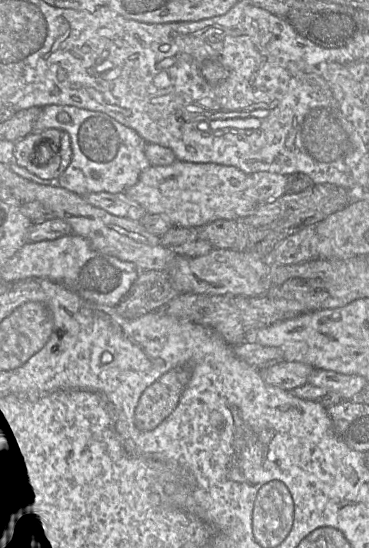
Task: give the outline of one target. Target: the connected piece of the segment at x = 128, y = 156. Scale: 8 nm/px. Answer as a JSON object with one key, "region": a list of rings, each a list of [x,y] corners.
{"region":[[[48,105],[42,108],[31,132],[42,132],[50,128],[59,129],[69,135],[72,151],[69,165],[55,184],[76,194],[124,192],[151,165],[144,152],[148,142],[135,130],[104,112],[69,105]]]}

